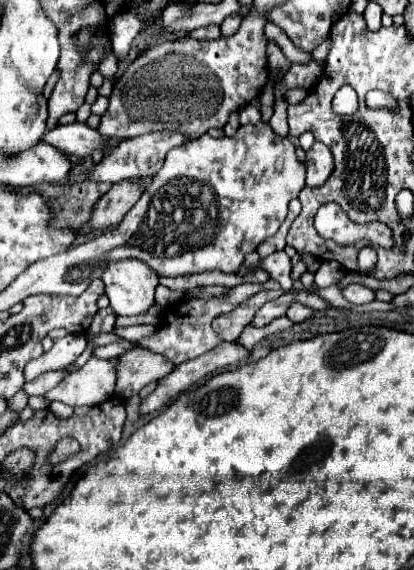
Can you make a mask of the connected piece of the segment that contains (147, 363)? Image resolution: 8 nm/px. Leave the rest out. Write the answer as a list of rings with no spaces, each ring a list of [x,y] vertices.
[[[132,344],[122,356],[116,358],[116,362],[116,394],[124,400],[174,370],[172,362],[168,362],[160,354],[142,348],[140,344]]]

